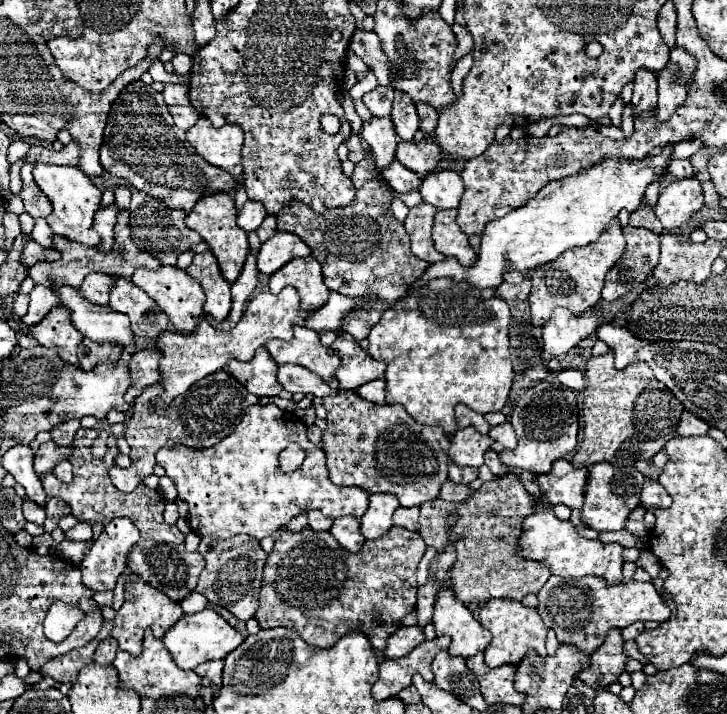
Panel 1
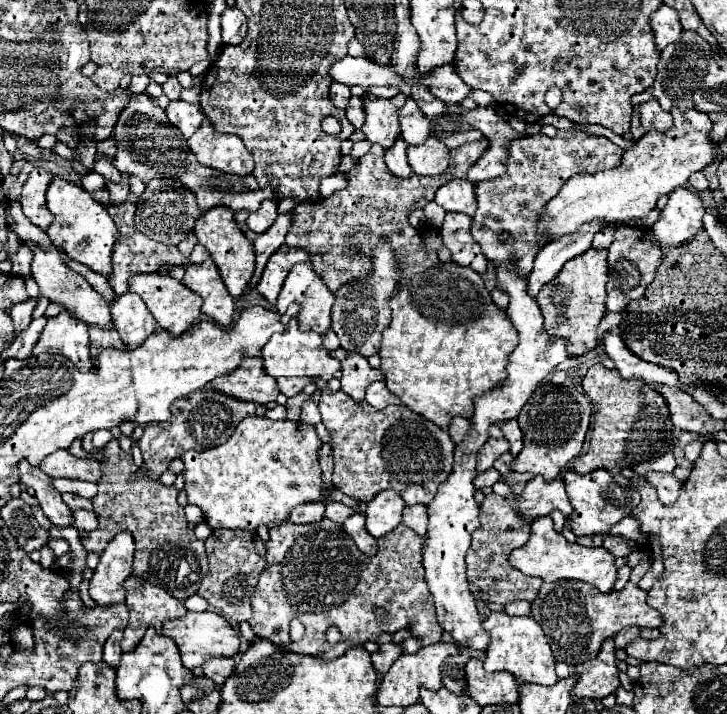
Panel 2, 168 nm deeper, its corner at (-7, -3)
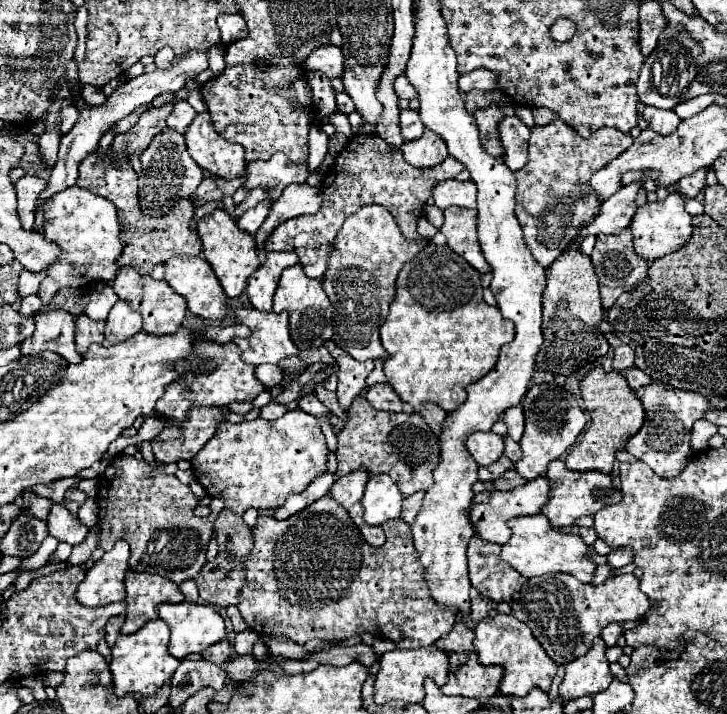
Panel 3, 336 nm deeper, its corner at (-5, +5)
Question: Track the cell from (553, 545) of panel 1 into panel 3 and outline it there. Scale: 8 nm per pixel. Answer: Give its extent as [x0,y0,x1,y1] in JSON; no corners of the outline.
[501,514,595,582]

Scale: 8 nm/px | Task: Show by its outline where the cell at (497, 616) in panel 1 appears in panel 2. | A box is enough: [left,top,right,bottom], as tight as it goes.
[483,612,557,686]

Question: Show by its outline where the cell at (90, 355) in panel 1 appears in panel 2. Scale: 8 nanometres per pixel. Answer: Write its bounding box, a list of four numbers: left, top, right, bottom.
[89,328,127,352]

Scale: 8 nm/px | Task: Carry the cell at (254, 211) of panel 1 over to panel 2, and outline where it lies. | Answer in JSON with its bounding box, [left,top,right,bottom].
[247,200,277,234]

